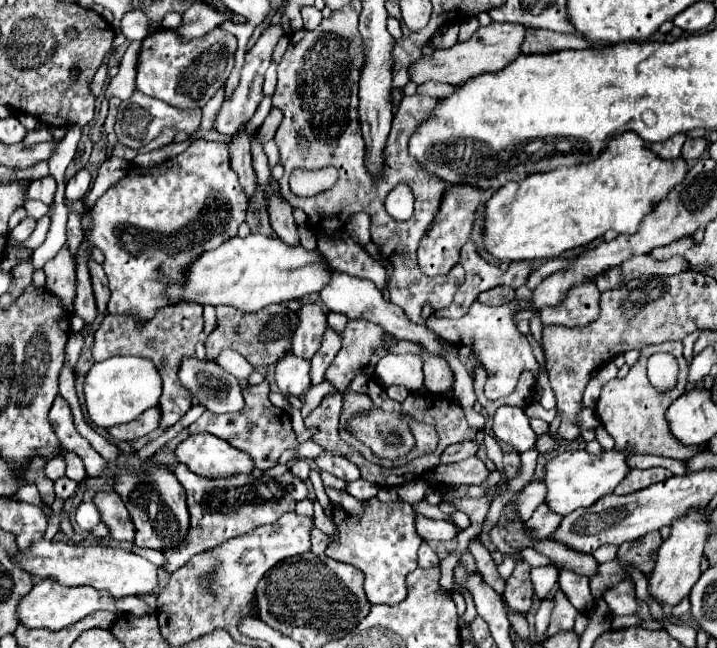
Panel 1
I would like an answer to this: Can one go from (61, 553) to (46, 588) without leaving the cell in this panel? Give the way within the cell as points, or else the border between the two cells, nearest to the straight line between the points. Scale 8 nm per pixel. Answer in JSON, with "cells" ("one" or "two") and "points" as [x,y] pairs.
{"cells":"two","points":[[37,579],[53,578],[64,586],[91,586],[98,590],[108,591],[110,596],[113,596],[115,599],[123,599],[130,596]]}

